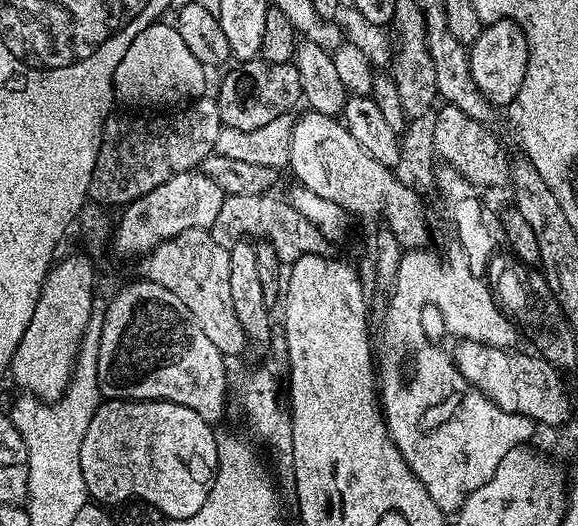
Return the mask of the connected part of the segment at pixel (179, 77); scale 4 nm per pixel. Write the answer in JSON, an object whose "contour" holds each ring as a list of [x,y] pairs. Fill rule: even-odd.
{"contour":[[[157,21],[146,29],[142,29],[142,33],[138,33],[138,37],[134,37],[130,49],[126,49],[122,61],[116,67],[116,77],[114,80],[115,94],[119,98],[121,95],[122,98],[129,99],[132,103],[141,103],[144,106],[141,108],[144,109],[159,108],[156,107],[159,103],[180,105],[185,101],[195,101],[207,92],[204,90],[208,87],[209,72],[198,61],[198,57],[194,57],[194,53],[190,53],[186,41],[182,41],[182,37],[178,37],[175,26],[171,22],[164,22]]]}

